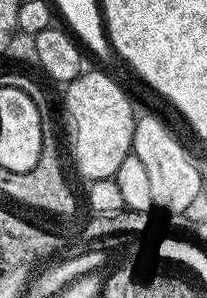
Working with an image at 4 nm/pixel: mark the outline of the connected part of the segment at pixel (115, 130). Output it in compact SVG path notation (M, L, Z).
M83 71L69 84L65 85L66 92L66 120L70 123L70 152L74 155L74 164L86 182L92 180L109 180L114 177L116 170L120 170L120 162L131 155L134 147L134 122L136 111L130 105L126 92L110 76L102 72Z

